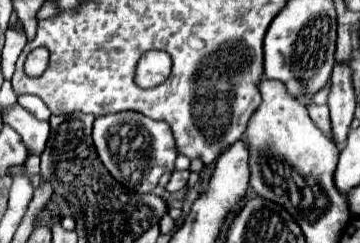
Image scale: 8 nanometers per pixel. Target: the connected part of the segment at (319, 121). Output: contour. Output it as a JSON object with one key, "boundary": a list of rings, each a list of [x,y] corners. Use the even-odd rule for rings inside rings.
{"boundary":[[[309,101],[307,109],[309,109],[309,117],[313,119],[313,123],[315,123],[325,135],[329,135],[329,139],[333,139],[331,121],[329,121],[329,107],[327,107],[327,105],[313,105],[313,103]]]}

